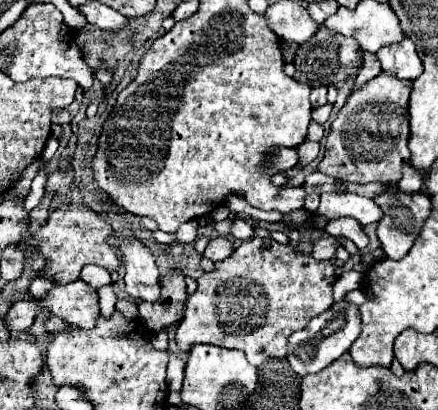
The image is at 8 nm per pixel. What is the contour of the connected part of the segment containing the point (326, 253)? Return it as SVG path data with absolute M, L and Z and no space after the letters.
M325 235L323 239L315 241L315 245L313 245L313 257L315 259L333 259L337 247L339 247L337 239L331 237L331 235Z

